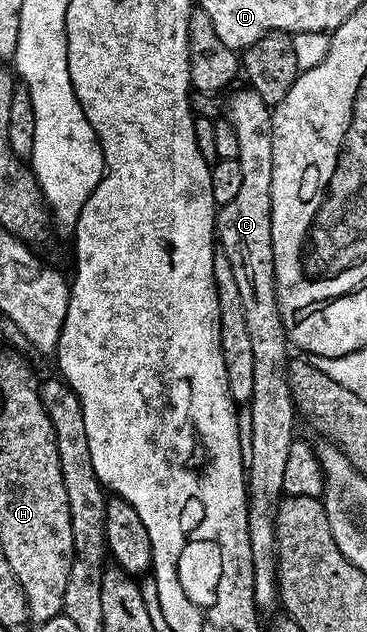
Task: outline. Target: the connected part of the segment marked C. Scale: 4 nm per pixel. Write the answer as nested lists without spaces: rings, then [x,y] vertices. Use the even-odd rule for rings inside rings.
[[[243,88],[236,95],[233,96],[229,102],[226,102],[226,121],[234,128],[234,133],[238,139],[238,172],[242,175],[242,180],[238,184],[238,196],[234,196],[234,200],[230,200],[230,204],[219,207],[216,215],[216,236],[218,239],[219,249],[226,256],[226,260],[230,260],[230,268],[234,272],[234,280],[238,280],[238,292],[242,296],[242,308],[246,308],[246,328],[250,332],[250,345],[254,352],[254,392],[252,399],[246,404],[248,410],[248,418],[246,414],[246,481],[248,484],[248,531],[250,532],[250,556],[254,564],[254,600],[256,601],[257,611],[265,612],[278,602],[278,591],[276,588],[276,510],[280,507],[280,500],[284,494],[284,477],[286,476],[286,459],[290,453],[290,444],[294,440],[292,429],[296,426],[296,418],[298,419],[298,411],[296,403],[292,400],[292,393],[290,392],[290,384],[288,383],[288,364],[290,361],[290,343],[288,334],[284,330],[282,324],[282,316],[278,308],[278,300],[276,299],[276,277],[274,276],[274,252],[272,251],[272,201],[270,200],[270,184],[274,180],[274,128],[272,127],[272,112],[273,107],[266,104],[266,100],[262,100],[262,96],[258,96],[258,92],[254,92],[251,88]]]

